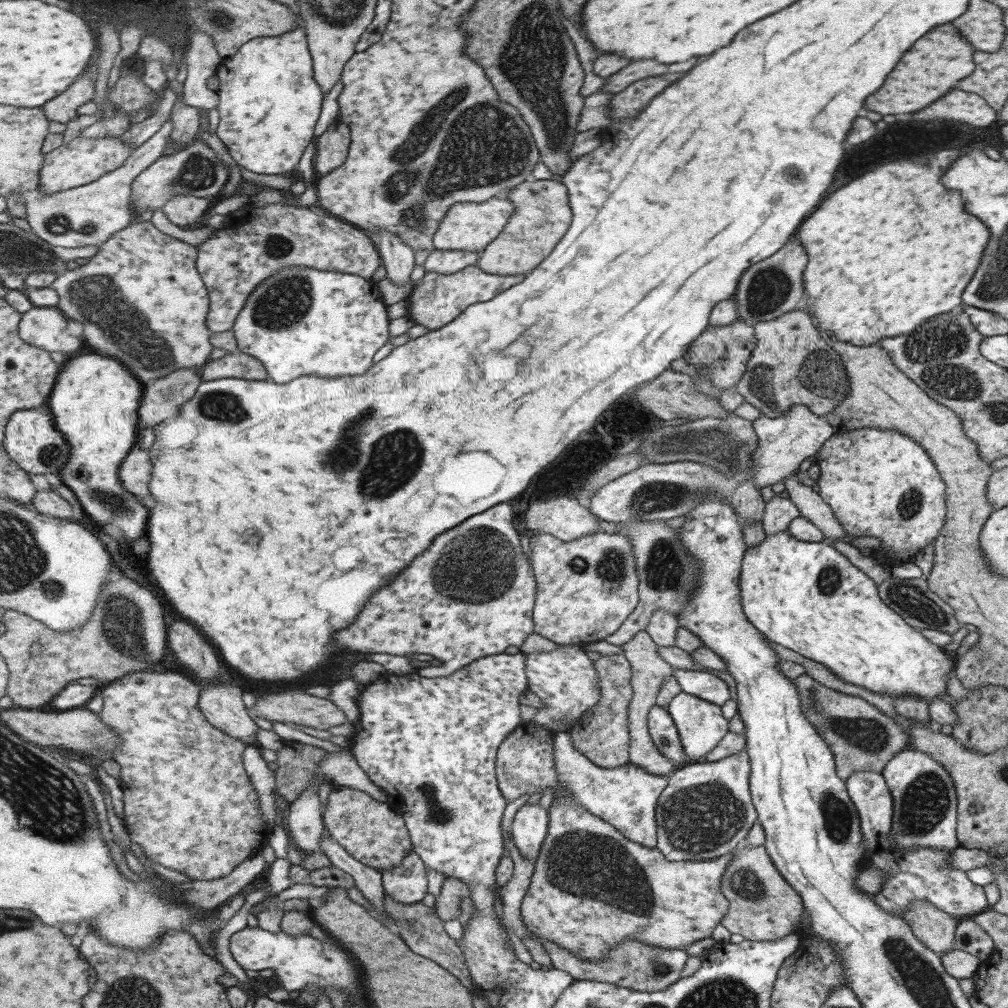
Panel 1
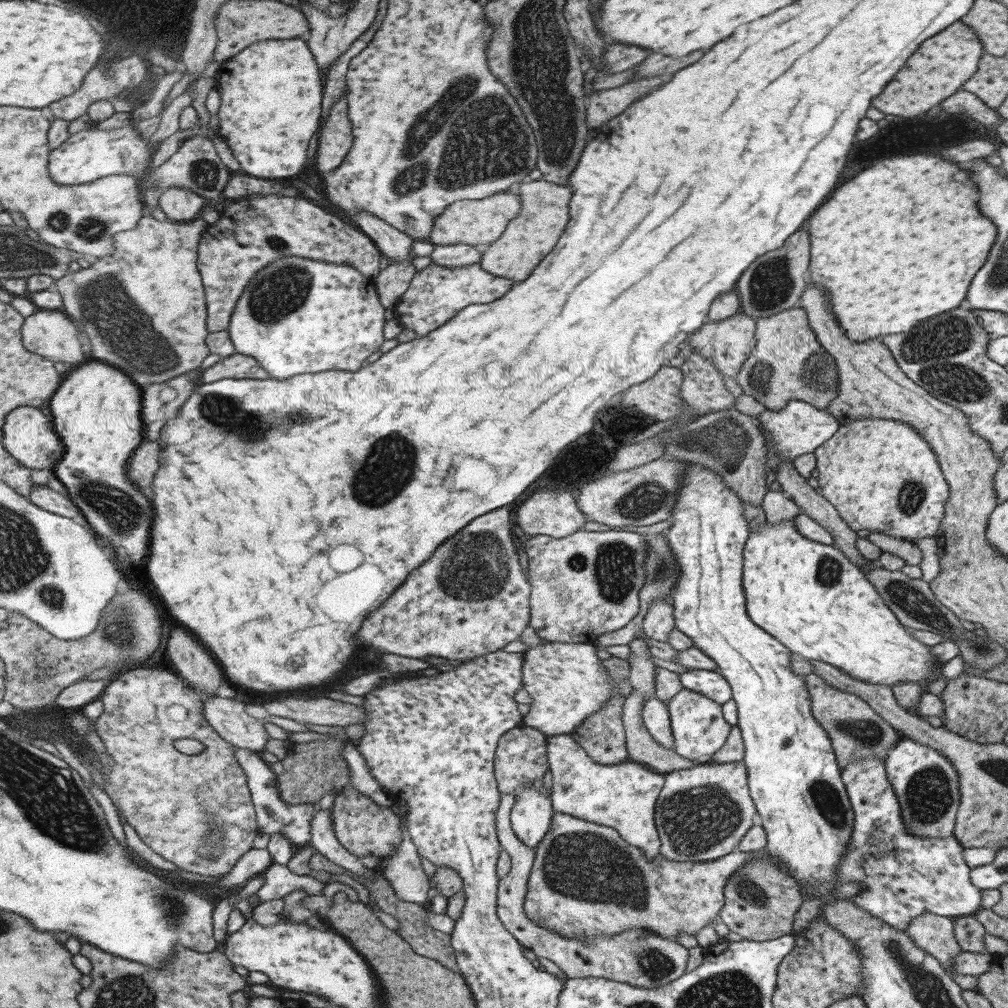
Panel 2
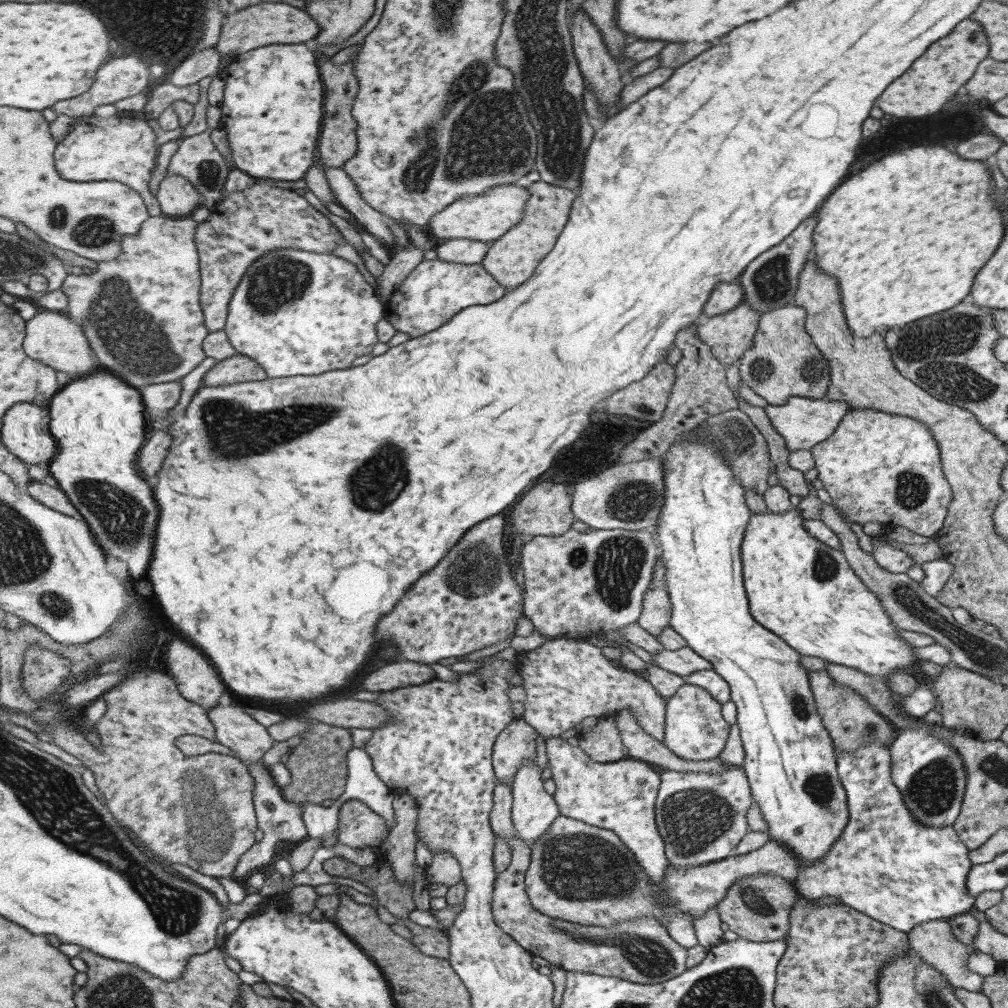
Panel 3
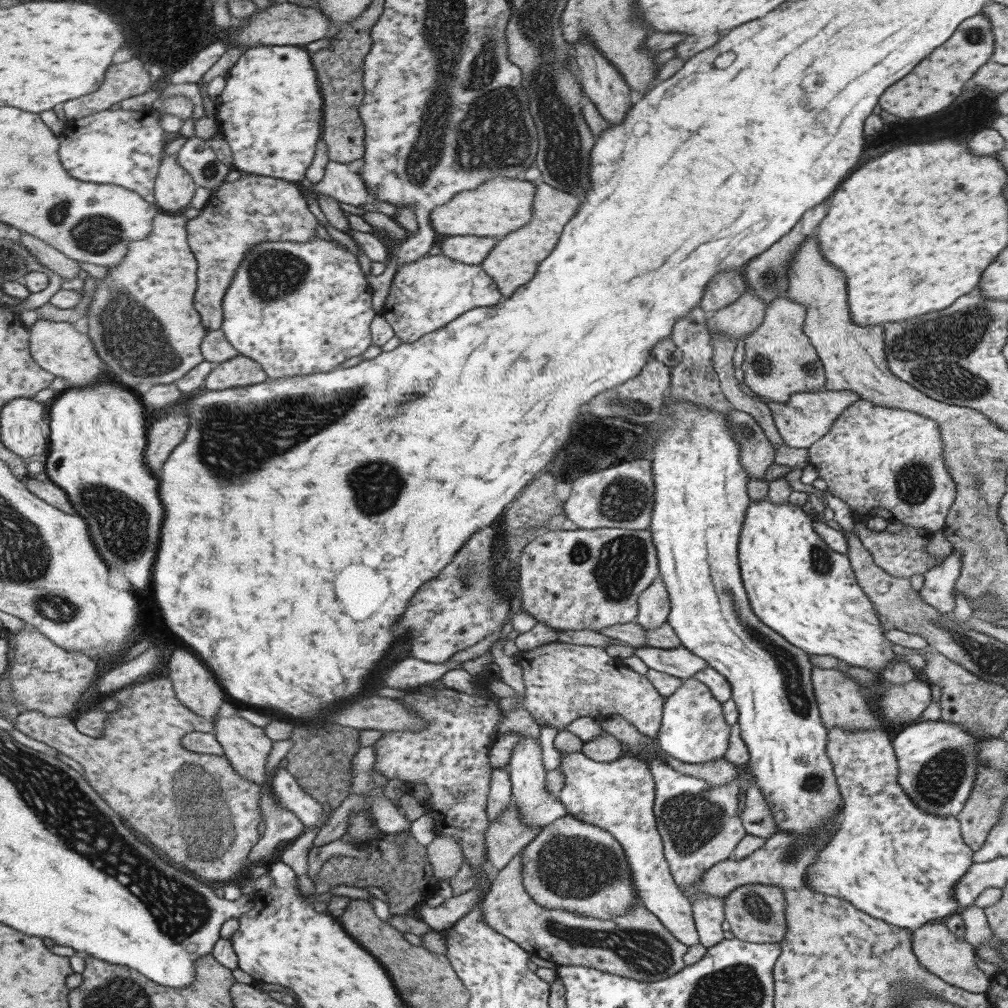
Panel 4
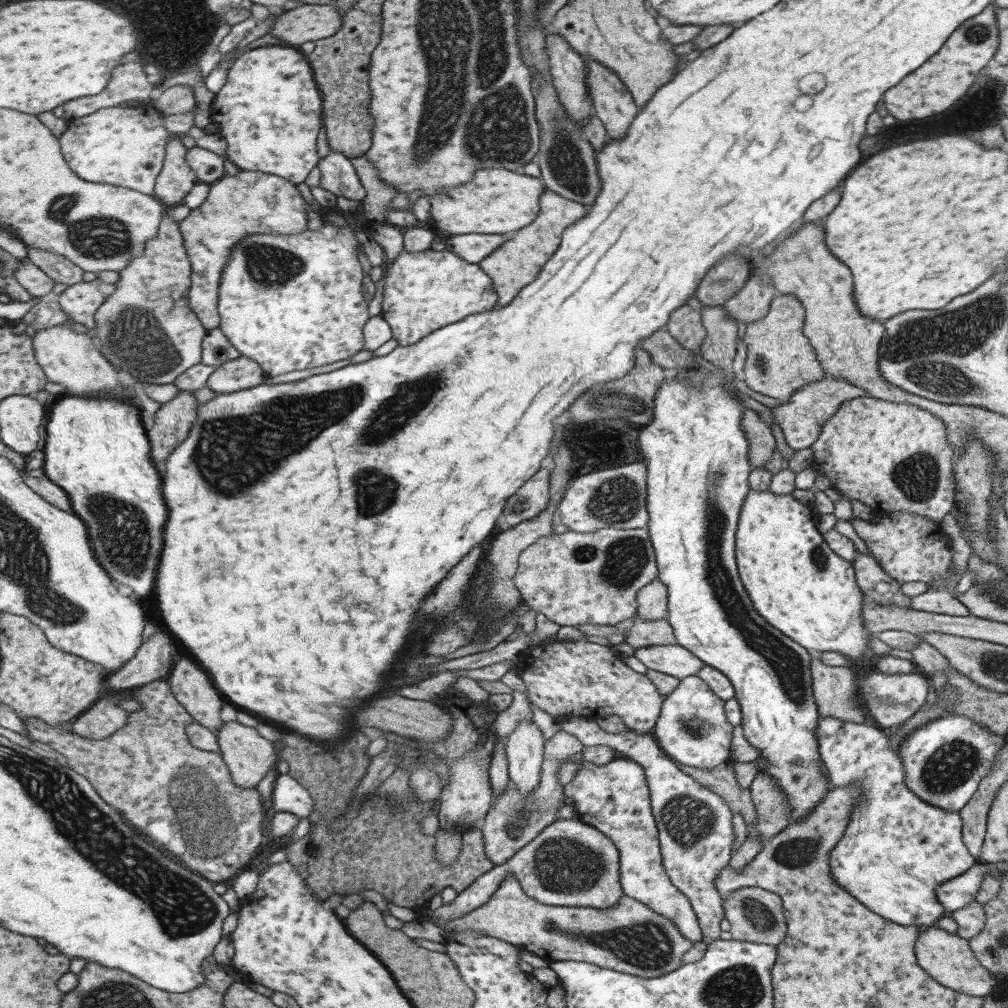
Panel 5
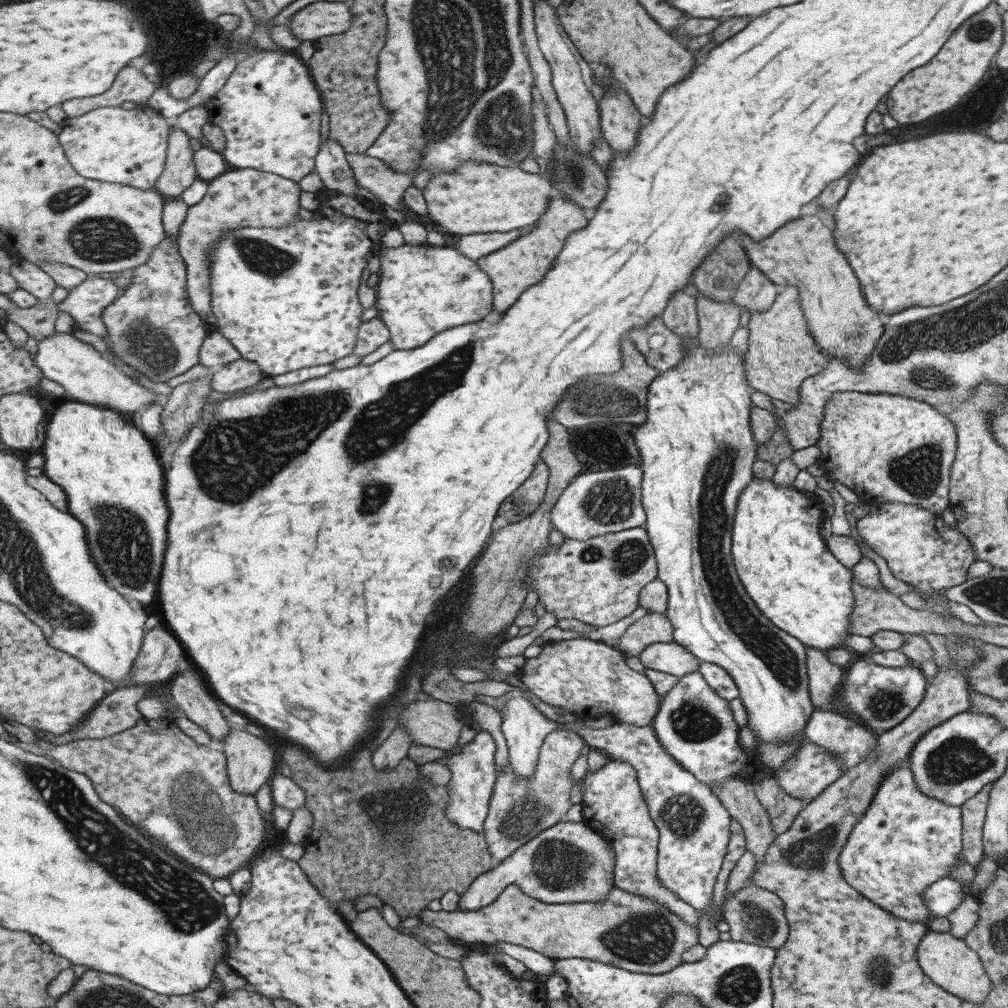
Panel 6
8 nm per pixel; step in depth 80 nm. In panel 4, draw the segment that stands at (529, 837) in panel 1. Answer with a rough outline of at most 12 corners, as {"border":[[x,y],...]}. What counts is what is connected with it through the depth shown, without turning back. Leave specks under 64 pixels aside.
{"border":[[522,738],[508,770],[524,824],[567,816],[543,790],[537,739]]}

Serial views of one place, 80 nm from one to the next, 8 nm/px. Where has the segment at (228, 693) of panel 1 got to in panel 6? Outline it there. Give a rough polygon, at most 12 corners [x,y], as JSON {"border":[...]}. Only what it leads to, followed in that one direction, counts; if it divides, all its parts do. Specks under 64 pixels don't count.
{"border":[[234,726],[222,742],[232,787],[255,794],[273,746]]}

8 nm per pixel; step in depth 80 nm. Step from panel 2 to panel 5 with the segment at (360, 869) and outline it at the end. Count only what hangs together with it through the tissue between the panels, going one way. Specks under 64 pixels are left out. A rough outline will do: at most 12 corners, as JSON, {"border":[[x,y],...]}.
{"border":[[279,774],[269,818],[291,812],[310,818],[317,802],[297,779]]}

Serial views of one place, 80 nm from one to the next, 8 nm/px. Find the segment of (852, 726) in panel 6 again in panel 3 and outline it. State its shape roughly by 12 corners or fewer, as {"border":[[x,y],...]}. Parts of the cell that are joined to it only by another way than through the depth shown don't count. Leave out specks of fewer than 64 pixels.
{"border":[[889,742],[833,748],[847,824],[799,870],[907,933],[973,909],[951,826],[910,815]]}

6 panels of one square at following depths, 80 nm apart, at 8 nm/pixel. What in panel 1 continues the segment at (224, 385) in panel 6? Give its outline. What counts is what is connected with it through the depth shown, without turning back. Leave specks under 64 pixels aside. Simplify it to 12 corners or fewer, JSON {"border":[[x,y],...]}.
{"border":[[228,353],[208,361],[202,380],[270,379],[258,358]]}

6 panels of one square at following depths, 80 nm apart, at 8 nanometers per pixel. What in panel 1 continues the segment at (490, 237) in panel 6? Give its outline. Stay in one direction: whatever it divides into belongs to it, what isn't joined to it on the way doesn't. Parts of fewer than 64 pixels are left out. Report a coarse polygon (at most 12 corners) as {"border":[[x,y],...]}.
{"border":[[433,250],[426,272],[455,274],[480,260],[479,252]]}

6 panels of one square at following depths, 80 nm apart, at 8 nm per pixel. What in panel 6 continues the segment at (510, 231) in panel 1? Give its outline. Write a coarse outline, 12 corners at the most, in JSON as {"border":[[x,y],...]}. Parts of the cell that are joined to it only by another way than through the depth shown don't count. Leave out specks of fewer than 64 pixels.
{"border":[[550,198],[530,231],[478,260],[501,316],[543,278],[579,205]]}

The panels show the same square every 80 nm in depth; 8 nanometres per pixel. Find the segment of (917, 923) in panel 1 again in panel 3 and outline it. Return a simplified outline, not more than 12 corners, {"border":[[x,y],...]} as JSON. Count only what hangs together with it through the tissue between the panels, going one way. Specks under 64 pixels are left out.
{"border":[[944,919],[906,933],[911,952],[953,988],[981,992],[983,977],[966,967],[970,946]]}

